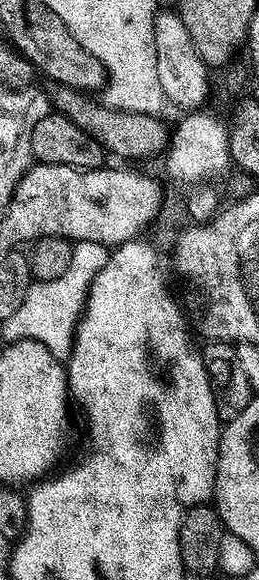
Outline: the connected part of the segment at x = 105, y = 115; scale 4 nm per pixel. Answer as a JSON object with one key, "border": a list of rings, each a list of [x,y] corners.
{"border":[[[55,86],[52,91],[52,103],[61,114],[66,115],[76,125],[89,131],[107,152],[119,155],[122,159],[150,159],[153,155],[161,156],[167,150],[170,131],[161,123],[158,115],[132,115],[128,111],[111,109],[109,106],[97,107],[93,98],[70,87]]]}

